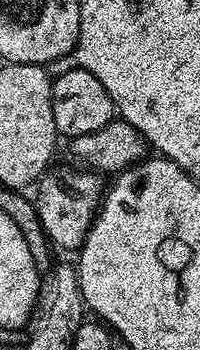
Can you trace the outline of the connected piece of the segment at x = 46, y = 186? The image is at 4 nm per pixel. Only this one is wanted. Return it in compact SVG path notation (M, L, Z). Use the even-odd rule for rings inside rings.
M67 169L63 177L51 177L44 175L37 182L39 198L34 198L35 210L39 213L39 222L47 233L47 240L52 246L60 245L63 249L78 251L83 248L83 240L91 230L91 223L95 220L95 214L101 204L101 198L105 192L105 181L98 172L79 171L74 173Z

